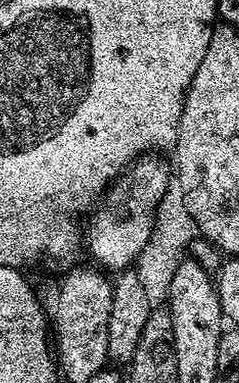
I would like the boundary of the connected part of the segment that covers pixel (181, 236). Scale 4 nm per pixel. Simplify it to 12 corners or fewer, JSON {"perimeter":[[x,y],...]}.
{"perimeter":[[169,180],[135,261],[153,304],[199,234],[183,184]]}

